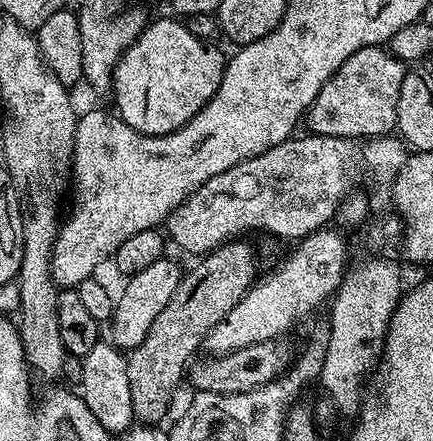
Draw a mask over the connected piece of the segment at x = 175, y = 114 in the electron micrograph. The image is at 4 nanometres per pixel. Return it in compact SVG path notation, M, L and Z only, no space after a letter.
M165 17L162 21L150 20L138 37L125 49L125 54L113 69L111 94L117 100L116 112L135 131L147 135L167 135L183 127L215 95L223 79L226 54L221 54L216 44L200 41L191 35L188 24Z

